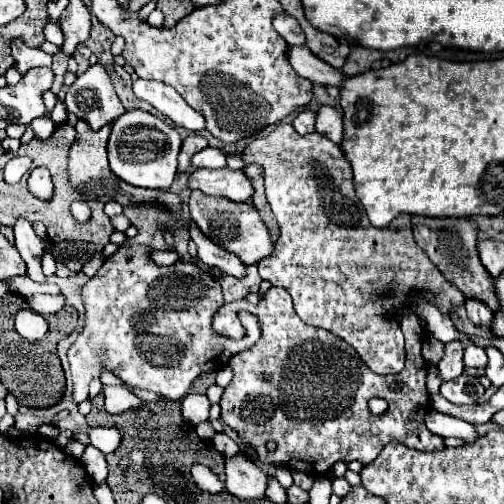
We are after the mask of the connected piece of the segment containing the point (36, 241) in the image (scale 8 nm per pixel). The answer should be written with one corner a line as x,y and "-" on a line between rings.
17,217
15,225
13,225
13,233
15,233
15,247
19,249
23,261
27,263
29,279
41,283
45,279
45,275
41,273
37,263
41,261
41,255
43,255
45,247
49,245
49,241
37,237
31,221
27,221
25,217

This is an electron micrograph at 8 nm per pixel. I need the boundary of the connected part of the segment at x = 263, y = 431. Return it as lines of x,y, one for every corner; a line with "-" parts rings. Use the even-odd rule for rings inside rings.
271,287
267,293
261,295
257,305
251,305
247,301
239,301
233,305
223,305
225,309
247,309
253,315
259,317
263,335
259,343
255,343
251,349
241,351
239,355
231,357
229,367
233,369
235,377
233,383
225,389
221,397
221,419
239,433
239,437
251,445
257,451
259,461
271,463
271,465
285,465
289,469
297,469
309,475
327,473
333,463
337,461
361,461
363,465
371,463
379,451
389,441
399,441
411,449
419,451
439,451
443,449
443,439
427,431
425,427
425,415
431,407
429,393
427,393
427,363
423,363
423,357
419,355
419,347
423,343
423,329
419,327
419,317
407,307
399,315
399,327
409,339
407,343
407,359
411,361
411,397
405,397
391,389
391,385
399,379
397,375
377,375
373,373
363,361
359,359
357,351
343,343
337,335
311,327
299,319
299,315
293,309
291,295
283,287
-
371,397
381,397
389,403
387,413
373,415
367,407
367,401
-
267,441
277,443
275,453
267,453
265,445

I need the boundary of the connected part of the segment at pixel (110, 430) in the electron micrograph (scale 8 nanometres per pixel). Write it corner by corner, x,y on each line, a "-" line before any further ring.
95,427
95,429
89,429
89,439
91,439
91,445
101,449
103,453
113,453
119,447
121,433
115,427

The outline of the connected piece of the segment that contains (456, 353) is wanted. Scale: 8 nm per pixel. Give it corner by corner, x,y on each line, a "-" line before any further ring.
459,341
445,345
445,357
436,366
441,376
441,381
449,381
463,373
463,347

